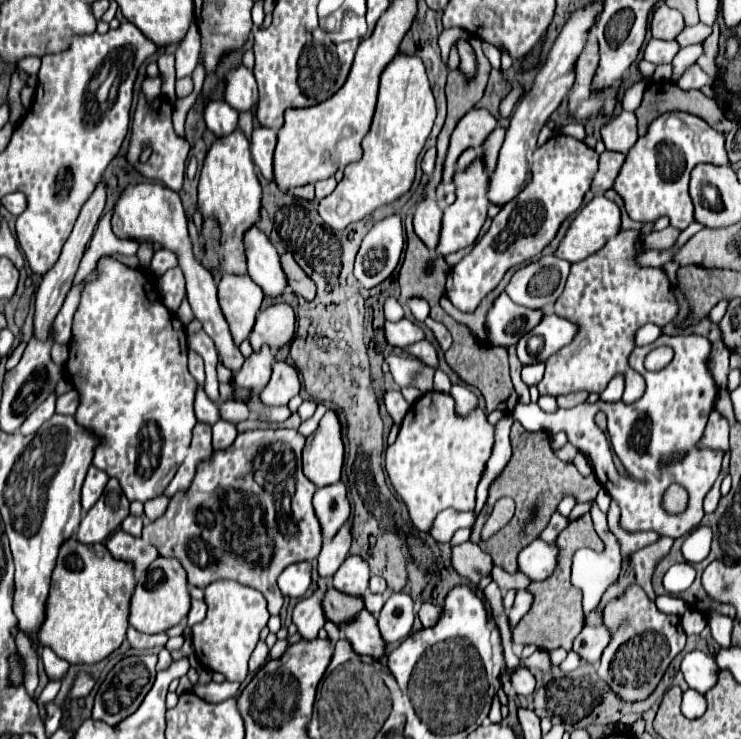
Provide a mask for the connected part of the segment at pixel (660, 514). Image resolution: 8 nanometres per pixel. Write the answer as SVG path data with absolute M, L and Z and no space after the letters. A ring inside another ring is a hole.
M661 335L655 343L645 347L635 347L633 353L629 355L631 369L641 373L647 383L643 397L637 399L635 403L625 405L623 401L617 403L597 401L591 405L581 403L573 409L557 409L555 413L545 413L535 403L529 405L519 403L513 411L513 419L519 419L527 431L549 431L551 435L555 435L557 431L564 431L571 444L589 455L589 433L597 433L597 431L601 433L601 429L595 423L595 413L605 411L611 447L619 457L621 465L625 467L625 471L629 473L629 477L619 475L615 467L595 469L595 475L603 485L603 489L613 497L613 501L617 501L621 509L621 527L627 531L657 531L659 535L669 535L673 539L683 537L693 527L697 527L699 521L703 519L705 515L703 499L713 487L723 461L723 455L717 451L697 449L697 441L705 431L709 413L713 411L715 397L717 397L717 385L705 367L709 351L711 351L711 343L701 335L673 335L673 337ZM659 345L673 347L675 357L669 363L669 367L657 373L649 373L643 367L643 359L651 349ZM679 449L687 451L683 461L663 469L657 465L663 455L669 455ZM671 483L681 483L689 493L689 507L681 515L669 515L661 507L663 491Z

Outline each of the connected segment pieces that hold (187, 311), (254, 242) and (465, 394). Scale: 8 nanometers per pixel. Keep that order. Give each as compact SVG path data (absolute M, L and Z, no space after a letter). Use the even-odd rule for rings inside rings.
M186 296L184 297L179 309L177 310L176 316L181 321L181 323L184 324L184 326L195 319Z
M257 225L245 231L243 247L247 255L247 273L253 277L253 281L263 289L265 295L281 295L287 287L287 281L285 273L281 271L279 253Z
M453 385L451 395L455 397L459 415L465 415L465 413L469 413L469 411L473 411L477 407L477 397L469 389L465 389L463 385Z

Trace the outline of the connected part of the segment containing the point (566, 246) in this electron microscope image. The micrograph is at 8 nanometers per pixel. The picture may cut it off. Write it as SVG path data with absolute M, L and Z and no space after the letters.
M595 195L587 205L583 205L583 207L577 211L577 215L575 215L575 219L571 221L565 237L561 239L555 255L557 255L559 259L569 261L569 263L583 261L583 259L587 259L589 255L597 253L611 237L615 237L615 235L619 233L619 225L621 225L621 211L619 211L619 207L617 207L613 201L609 201L607 197Z

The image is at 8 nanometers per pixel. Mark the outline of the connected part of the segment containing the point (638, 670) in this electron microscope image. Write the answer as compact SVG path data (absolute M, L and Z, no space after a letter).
M629 585L619 597L615 597L607 603L607 607L605 607L605 627L611 633L611 641L601 655L599 671L597 671L599 677L609 683L611 691L621 701L629 701L629 703L645 701L655 691L655 687L659 685L659 681L661 681L663 673L667 671L669 663L685 647L685 633L683 633L683 627L681 627L681 619L677 615L667 615L667 613L659 611L655 601L651 601L639 585Z

